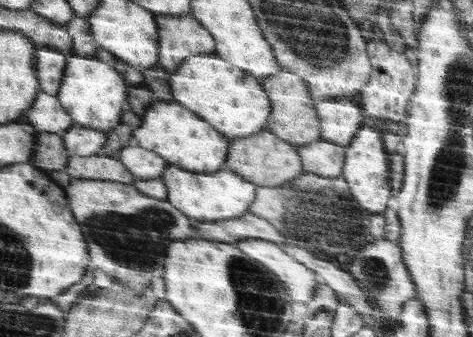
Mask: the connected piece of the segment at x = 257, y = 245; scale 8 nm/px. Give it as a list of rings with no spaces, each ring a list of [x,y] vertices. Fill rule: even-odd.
[[[246,239],[235,243],[248,257],[266,265],[274,275],[280,275],[280,281],[287,288],[292,302],[306,304],[314,297],[319,287],[318,275],[296,258],[286,255],[280,245],[264,239]]]

